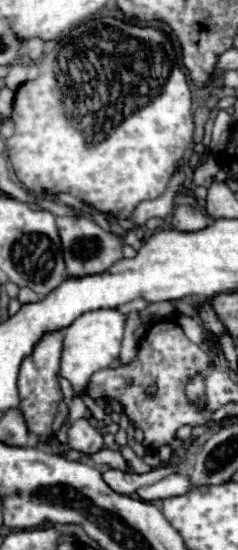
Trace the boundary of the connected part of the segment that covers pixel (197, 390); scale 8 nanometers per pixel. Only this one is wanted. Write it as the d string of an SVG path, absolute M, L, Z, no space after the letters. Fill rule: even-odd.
M200 376L192 378L192 382L188 382L188 386L186 386L186 394L192 402L202 404L202 400L204 400L204 378L200 378Z

